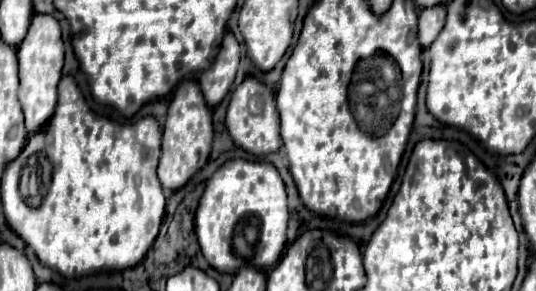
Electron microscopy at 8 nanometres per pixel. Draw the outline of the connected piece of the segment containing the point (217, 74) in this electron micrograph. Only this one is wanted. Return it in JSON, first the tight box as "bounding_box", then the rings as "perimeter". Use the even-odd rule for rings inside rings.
{"bounding_box":[198,31,240,109],"perimeter":[[[228,31],[224,35],[216,61],[212,63],[210,69],[200,73],[200,81],[198,81],[200,89],[204,93],[206,105],[210,109],[214,109],[228,95],[228,91],[236,79],[238,61],[240,61],[240,45],[234,39],[234,35]]]}

